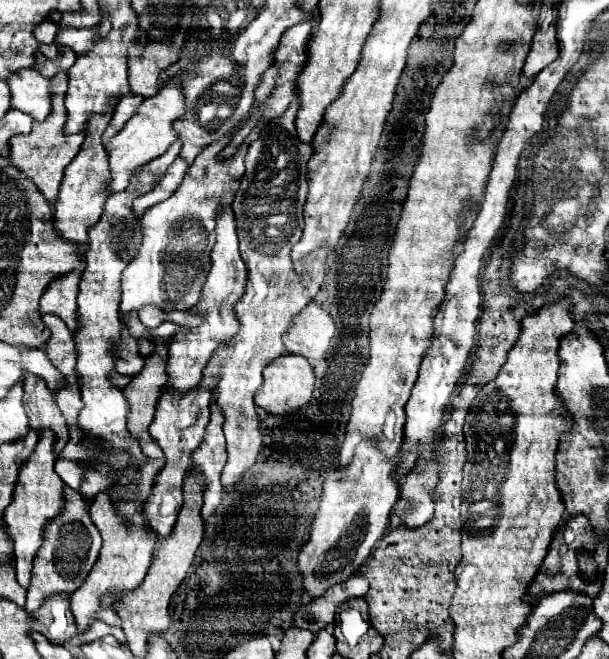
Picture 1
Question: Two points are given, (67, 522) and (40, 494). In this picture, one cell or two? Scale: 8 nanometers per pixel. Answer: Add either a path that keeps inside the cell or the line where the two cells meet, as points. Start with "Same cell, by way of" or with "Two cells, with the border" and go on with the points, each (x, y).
Two cells, with the border (33, 565), (35, 556), (38, 554), (39, 548), (43, 543), (46, 525), (58, 517), (62, 513), (62, 509), (65, 508), (64, 485)

